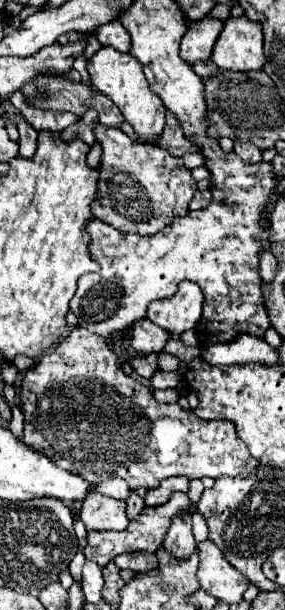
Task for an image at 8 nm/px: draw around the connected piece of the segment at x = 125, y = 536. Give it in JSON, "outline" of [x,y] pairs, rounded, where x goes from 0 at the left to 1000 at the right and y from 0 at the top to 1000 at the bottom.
{"outline":[[[618,807],[611,813],[596,813],[596,820],[568,830],[512,830],[484,849],[470,849],[449,866],[435,866],[428,872],[316,872],[309,875],[309,892],[302,892],[302,915],[309,918],[330,918],[344,921],[351,928],[372,928],[386,918],[400,918],[400,911],[414,908],[435,908],[435,905],[477,905],[477,902],[512,902],[512,905],[547,905],[575,882],[582,882],[582,872],[596,866],[596,852],[639,839],[681,839],[681,826],[667,820],[667,813],[653,807]]]}

